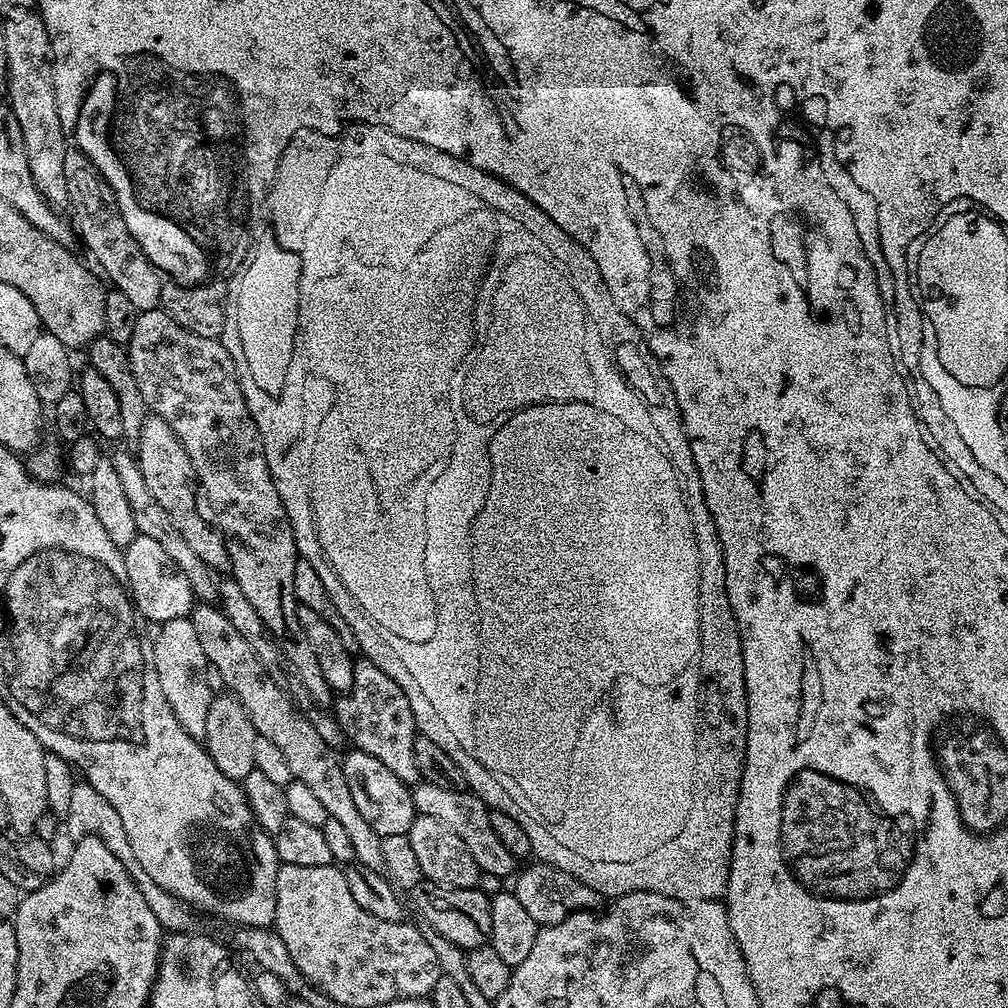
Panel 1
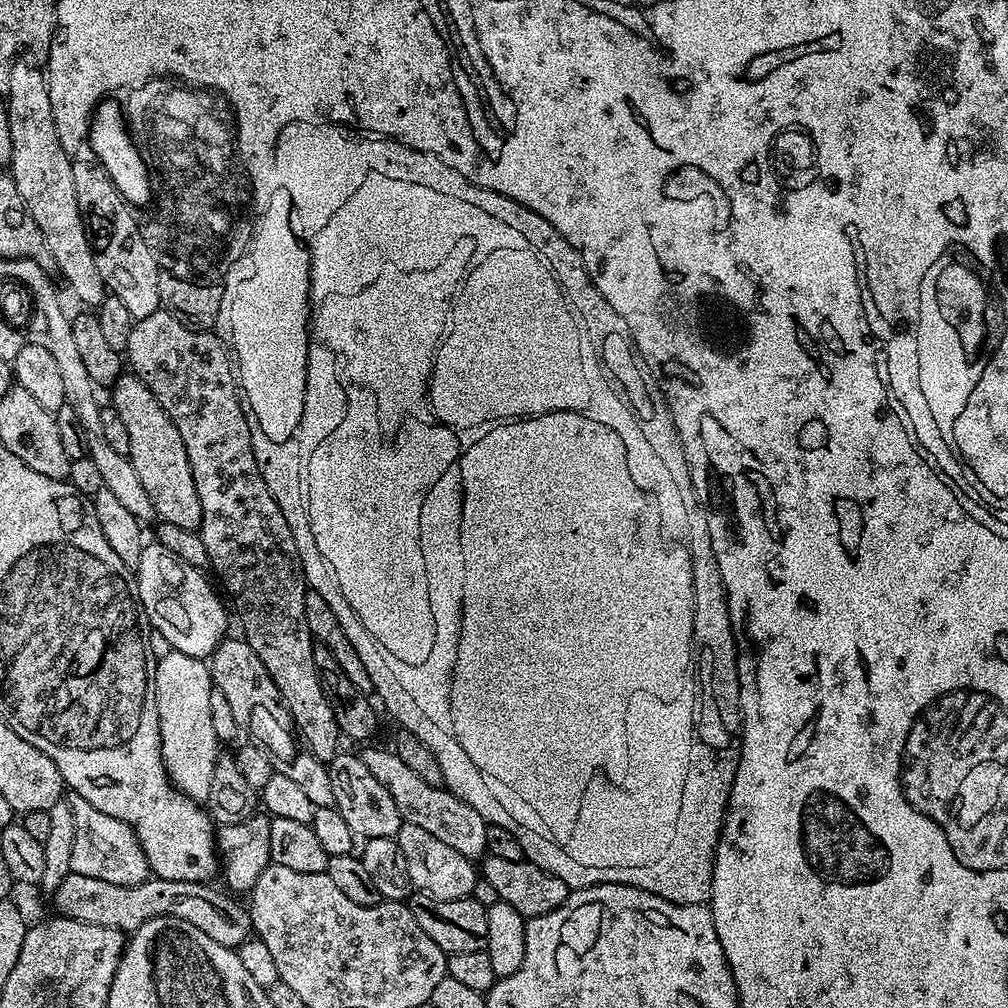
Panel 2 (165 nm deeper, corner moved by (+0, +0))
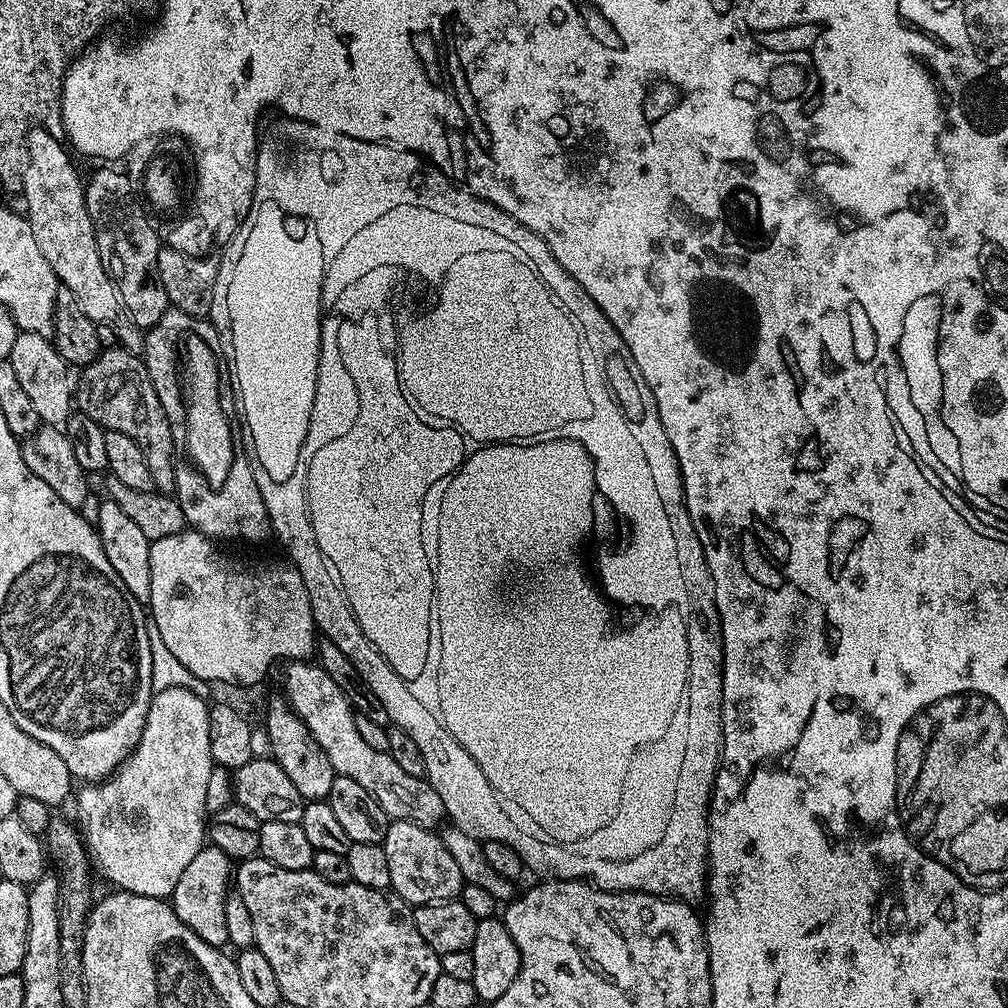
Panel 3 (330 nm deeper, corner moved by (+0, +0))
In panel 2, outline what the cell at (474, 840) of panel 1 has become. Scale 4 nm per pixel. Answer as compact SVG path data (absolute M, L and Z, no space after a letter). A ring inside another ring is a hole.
M368 748L365 752L359 753L362 762L366 762L366 770L374 774L390 790L390 798L394 798L394 806L398 806L400 819L405 824L422 826L422 830L427 830L429 834L434 834L434 838L446 842L453 850L458 850L468 860L479 861L486 853L486 830L488 825L484 823L478 813L473 808L466 806L454 794L450 794L447 788L430 786L430 782L422 782L402 758L396 756L395 751L384 748Z

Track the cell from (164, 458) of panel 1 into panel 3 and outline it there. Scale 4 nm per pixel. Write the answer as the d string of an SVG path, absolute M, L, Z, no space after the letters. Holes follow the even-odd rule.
M119 346L106 348L101 351L98 359L83 369L79 375L74 388L75 407L82 414L86 414L86 418L94 418L94 422L98 422L101 428L109 432L126 434L126 438L132 439L139 448L143 448L153 489L165 494L175 493L176 461L172 451L170 422L166 418L166 410L162 410L162 402L158 402L158 394L150 382L143 359L137 353L128 352Z

